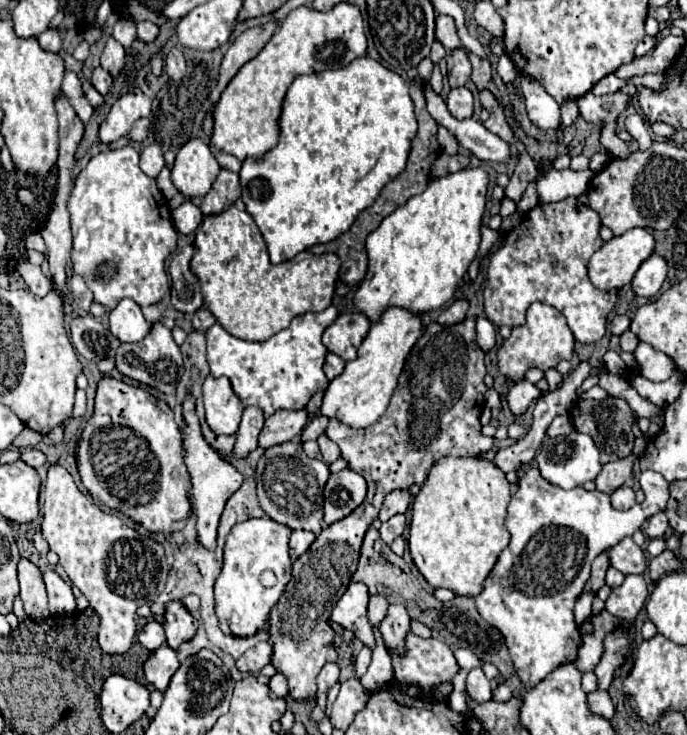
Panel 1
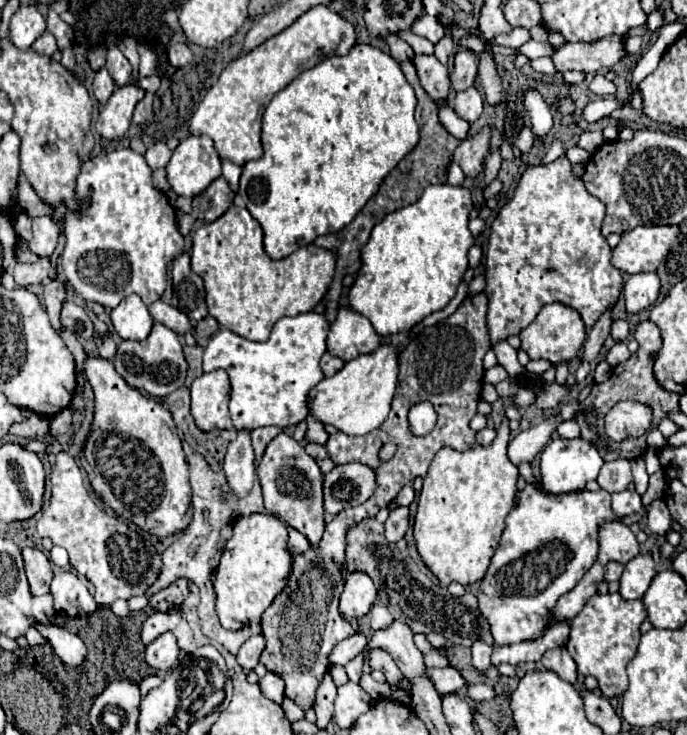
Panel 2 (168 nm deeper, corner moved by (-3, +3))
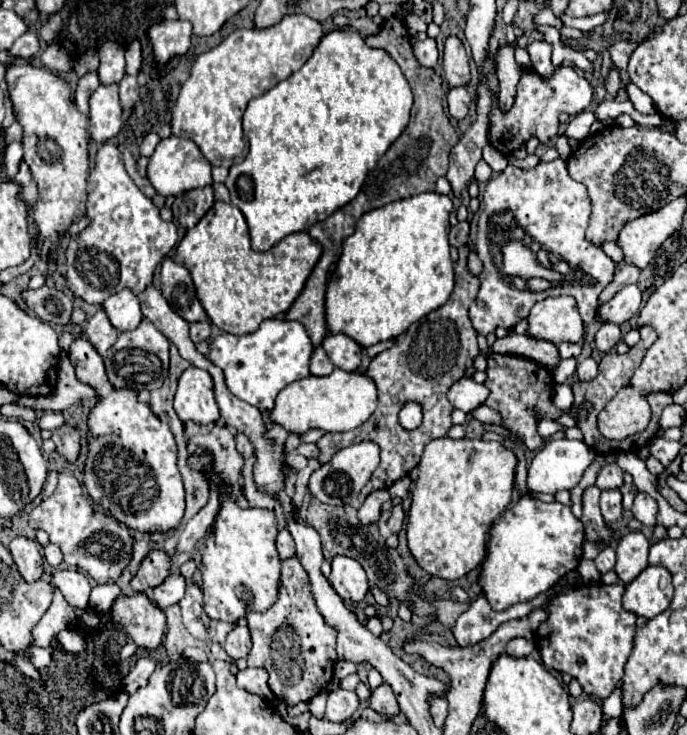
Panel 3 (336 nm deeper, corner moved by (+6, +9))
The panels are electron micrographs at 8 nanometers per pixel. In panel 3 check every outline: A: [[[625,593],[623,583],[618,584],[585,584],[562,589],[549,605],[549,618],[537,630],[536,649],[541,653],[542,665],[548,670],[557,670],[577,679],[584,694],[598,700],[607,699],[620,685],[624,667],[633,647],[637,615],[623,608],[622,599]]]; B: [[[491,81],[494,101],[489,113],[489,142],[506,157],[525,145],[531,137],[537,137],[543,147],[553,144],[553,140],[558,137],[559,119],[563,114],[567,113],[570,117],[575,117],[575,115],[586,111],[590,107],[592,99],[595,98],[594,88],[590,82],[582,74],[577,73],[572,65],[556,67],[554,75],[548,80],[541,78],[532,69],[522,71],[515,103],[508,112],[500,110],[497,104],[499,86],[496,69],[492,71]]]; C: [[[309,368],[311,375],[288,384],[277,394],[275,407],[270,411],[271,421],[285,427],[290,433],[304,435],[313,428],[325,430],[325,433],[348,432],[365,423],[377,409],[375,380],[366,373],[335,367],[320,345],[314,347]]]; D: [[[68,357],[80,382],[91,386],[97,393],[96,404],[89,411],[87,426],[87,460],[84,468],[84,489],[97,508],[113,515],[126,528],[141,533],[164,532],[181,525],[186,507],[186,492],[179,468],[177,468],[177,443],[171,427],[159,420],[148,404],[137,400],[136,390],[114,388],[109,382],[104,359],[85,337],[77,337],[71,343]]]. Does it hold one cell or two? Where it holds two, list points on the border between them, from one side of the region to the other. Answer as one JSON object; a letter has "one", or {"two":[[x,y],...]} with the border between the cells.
{"A":"one","B":"one","C":{"two":[[336,367],[327,375],[311,375]]},"D":"one"}

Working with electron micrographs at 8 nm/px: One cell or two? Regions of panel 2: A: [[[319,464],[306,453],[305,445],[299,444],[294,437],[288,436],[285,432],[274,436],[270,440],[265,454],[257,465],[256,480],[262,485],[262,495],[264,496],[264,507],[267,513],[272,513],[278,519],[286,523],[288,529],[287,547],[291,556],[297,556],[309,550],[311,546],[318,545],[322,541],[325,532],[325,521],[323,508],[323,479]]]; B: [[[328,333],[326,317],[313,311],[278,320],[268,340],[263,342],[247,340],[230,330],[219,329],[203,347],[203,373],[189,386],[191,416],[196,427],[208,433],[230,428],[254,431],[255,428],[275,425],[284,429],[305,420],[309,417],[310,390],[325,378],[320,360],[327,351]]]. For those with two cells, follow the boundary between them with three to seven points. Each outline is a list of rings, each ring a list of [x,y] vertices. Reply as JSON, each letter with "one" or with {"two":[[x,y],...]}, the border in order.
{"A":{"two":[[287,527],[291,526],[297,529],[311,545]]},"B":{"two":[[203,373],[218,368],[225,372],[229,382],[228,410],[232,427]]}}

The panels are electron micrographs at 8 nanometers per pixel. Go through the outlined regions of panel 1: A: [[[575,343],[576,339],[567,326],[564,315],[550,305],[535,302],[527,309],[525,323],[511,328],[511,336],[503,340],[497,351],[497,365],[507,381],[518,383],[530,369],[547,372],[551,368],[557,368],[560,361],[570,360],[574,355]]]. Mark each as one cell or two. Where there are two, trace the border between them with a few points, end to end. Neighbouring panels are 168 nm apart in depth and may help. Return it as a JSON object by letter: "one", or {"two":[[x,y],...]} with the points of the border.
{"A":"one"}

